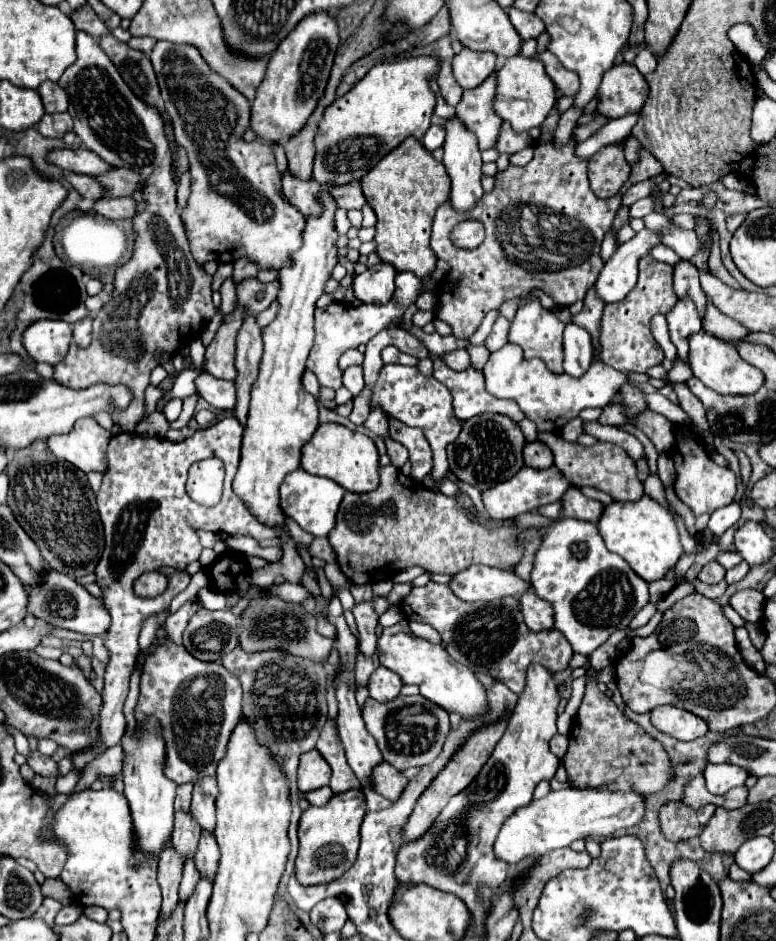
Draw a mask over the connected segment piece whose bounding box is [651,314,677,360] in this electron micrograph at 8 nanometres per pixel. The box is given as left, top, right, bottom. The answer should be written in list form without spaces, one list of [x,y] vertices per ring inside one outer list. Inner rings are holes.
[[[663,314],[653,316],[653,320],[651,320],[651,332],[655,341],[659,342],[659,346],[663,348],[665,358],[675,360],[677,350],[675,350],[675,346],[673,346],[673,342],[671,342],[669,330],[667,330],[667,320],[665,320]]]

